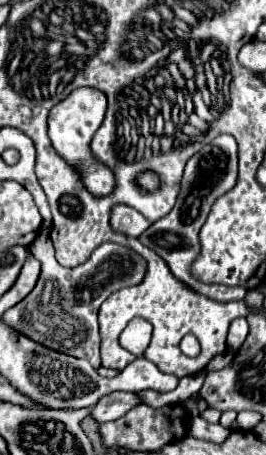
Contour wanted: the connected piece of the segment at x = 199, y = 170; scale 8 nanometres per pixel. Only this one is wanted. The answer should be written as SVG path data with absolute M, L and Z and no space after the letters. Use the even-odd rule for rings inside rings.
M219 135L215 137L209 145L205 145L197 155L193 155L185 167L185 175L181 181L181 193L177 197L175 207L171 209L169 215L165 215L163 219L159 219L157 223L153 223L153 229L147 229L139 241L143 245L147 245L149 249L153 249L157 255L161 255L171 273L181 279L183 283L187 283L189 287L193 287L195 291L215 299L215 301L241 301L245 297L245 293L249 291L247 287L229 287L229 285L207 285L197 281L195 277L191 277L191 263L199 257L201 245L199 245L199 231L209 215L209 209L213 205L213 201L227 193L237 181L237 143L231 135Z

